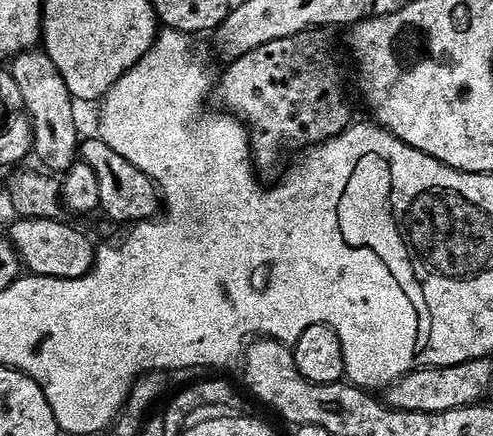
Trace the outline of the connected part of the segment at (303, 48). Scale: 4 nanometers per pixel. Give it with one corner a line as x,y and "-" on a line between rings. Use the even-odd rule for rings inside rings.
308,28
297,32
293,36
281,36
277,40
269,40
269,44
261,44
261,48
253,48
249,52
245,52
239,58
230,59
226,63
227,71
217,78
217,94
219,90
219,98
222,109
228,114
235,115
244,126
247,127
251,136
251,157
256,167
271,166
279,158
279,149
282,146
303,146
302,148
310,148
320,142
327,141
328,138
335,138
342,130
346,130
352,125
351,118
351,102
347,99
347,86
343,83
343,70
339,67
339,58
335,55
335,46
331,43
331,38
326,29

